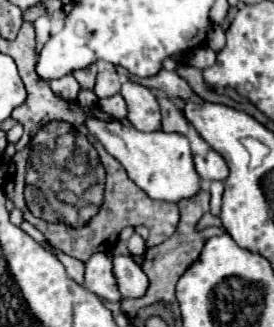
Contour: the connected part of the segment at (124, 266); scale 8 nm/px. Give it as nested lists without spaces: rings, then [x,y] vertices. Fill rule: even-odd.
[[[116,257],[114,275],[122,297],[142,297],[148,289],[148,277],[130,257]]]

